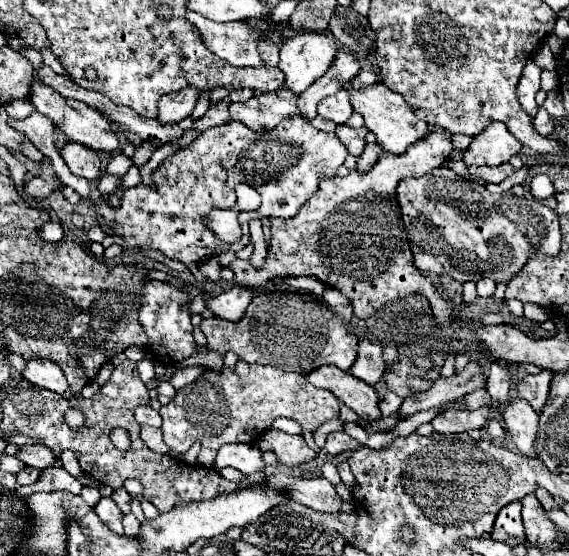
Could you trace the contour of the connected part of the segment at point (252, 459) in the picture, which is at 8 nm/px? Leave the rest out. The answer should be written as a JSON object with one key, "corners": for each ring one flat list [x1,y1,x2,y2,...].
{"corners":[[226,444,218,450,216,460,214,460,214,468,226,468,232,466,236,470,240,470,242,474,250,476,256,472,264,470,264,458,262,458,262,450,258,450,258,444]]}

